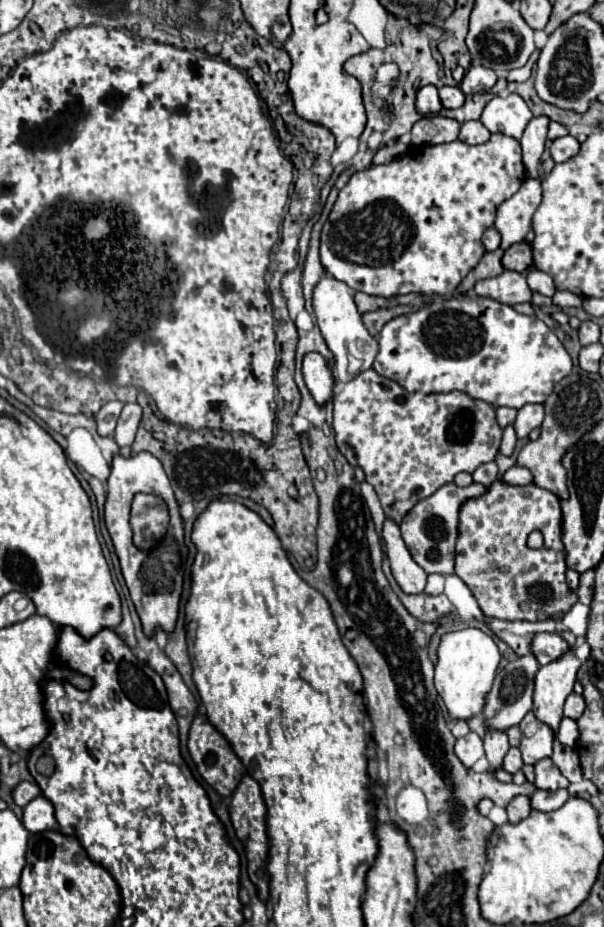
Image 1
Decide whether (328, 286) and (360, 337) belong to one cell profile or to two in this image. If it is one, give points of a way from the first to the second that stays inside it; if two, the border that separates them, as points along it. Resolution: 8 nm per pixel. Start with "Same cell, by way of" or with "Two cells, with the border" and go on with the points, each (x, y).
Same cell, by way of (342, 312)

